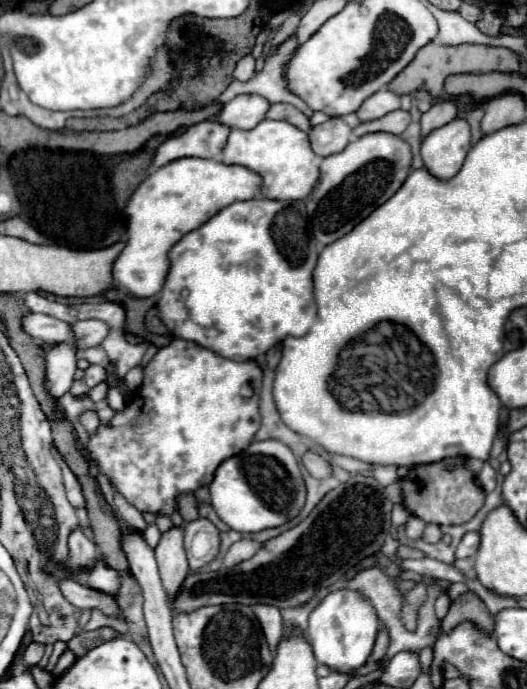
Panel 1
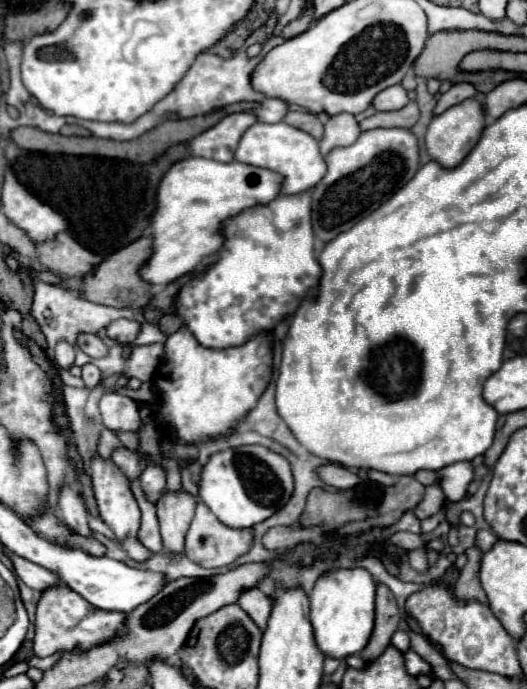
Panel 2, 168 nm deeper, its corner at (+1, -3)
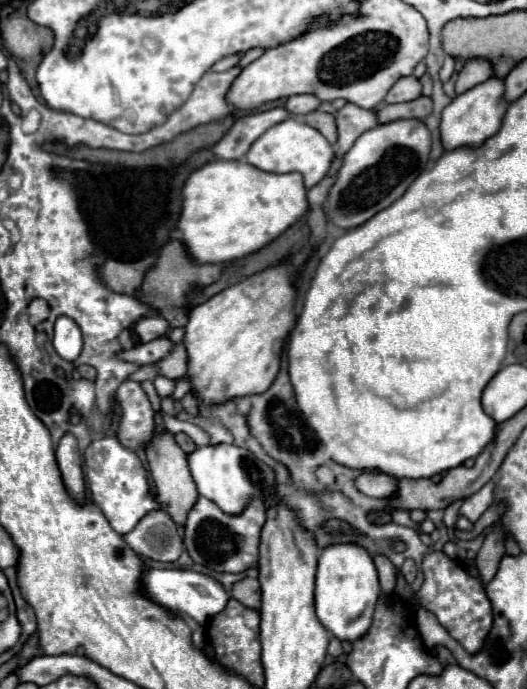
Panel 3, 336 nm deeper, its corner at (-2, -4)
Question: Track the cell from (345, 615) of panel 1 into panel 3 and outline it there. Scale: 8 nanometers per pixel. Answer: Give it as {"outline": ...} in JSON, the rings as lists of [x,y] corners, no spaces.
{"outline":[[[335,543],[321,551],[315,579],[315,607],[319,621],[331,635],[341,641],[355,641],[363,637],[371,625],[379,593],[381,587],[377,569],[365,547],[357,543]]]}

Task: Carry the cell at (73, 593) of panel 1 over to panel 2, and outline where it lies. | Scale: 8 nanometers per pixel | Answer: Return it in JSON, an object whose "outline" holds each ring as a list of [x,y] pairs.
{"outline":[[[8,552],[8,556],[12,558],[14,570],[16,570],[16,574],[20,576],[20,580],[22,580],[26,586],[30,586],[30,588],[34,588],[34,590],[40,590],[40,592],[44,592],[46,588],[60,586],[58,576],[52,574],[50,570],[46,570],[46,568],[42,568],[42,566],[30,562],[30,560],[24,560],[24,558],[20,558],[20,556],[14,556],[14,554],[10,554],[10,552]]]}

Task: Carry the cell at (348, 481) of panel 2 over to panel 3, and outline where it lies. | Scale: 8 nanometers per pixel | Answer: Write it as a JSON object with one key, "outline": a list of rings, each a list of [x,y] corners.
{"outline":[[[363,473],[357,477],[355,485],[369,497],[391,497],[397,493],[397,479],[387,473]]]}

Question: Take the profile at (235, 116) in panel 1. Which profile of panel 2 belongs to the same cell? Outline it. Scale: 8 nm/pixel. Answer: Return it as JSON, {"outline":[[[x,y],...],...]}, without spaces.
{"outline":[[[266,98],[266,100],[262,100],[262,102],[260,102],[254,110],[250,110],[250,112],[258,118],[258,122],[270,124],[270,122],[280,122],[280,120],[284,118],[286,110],[288,110],[286,102],[282,102],[282,100],[278,100],[278,98]]]}

